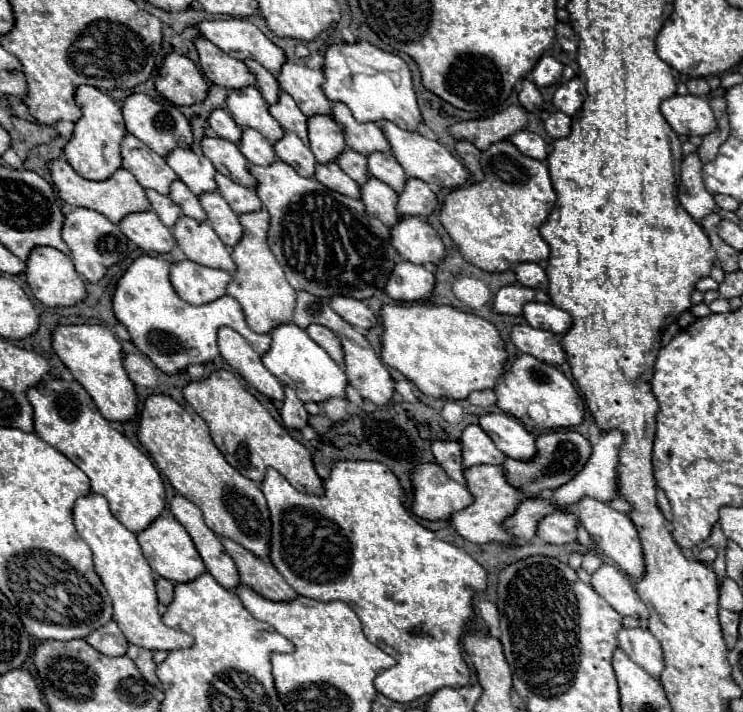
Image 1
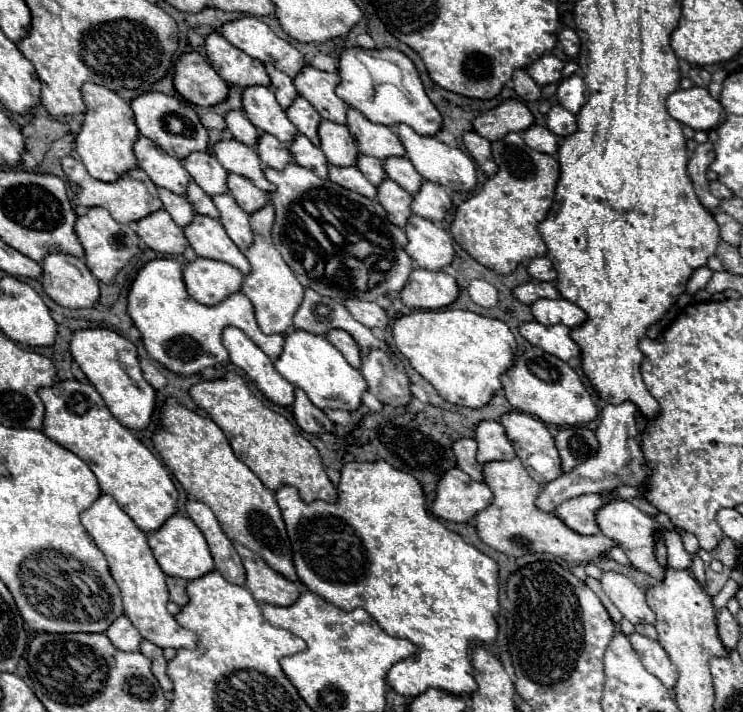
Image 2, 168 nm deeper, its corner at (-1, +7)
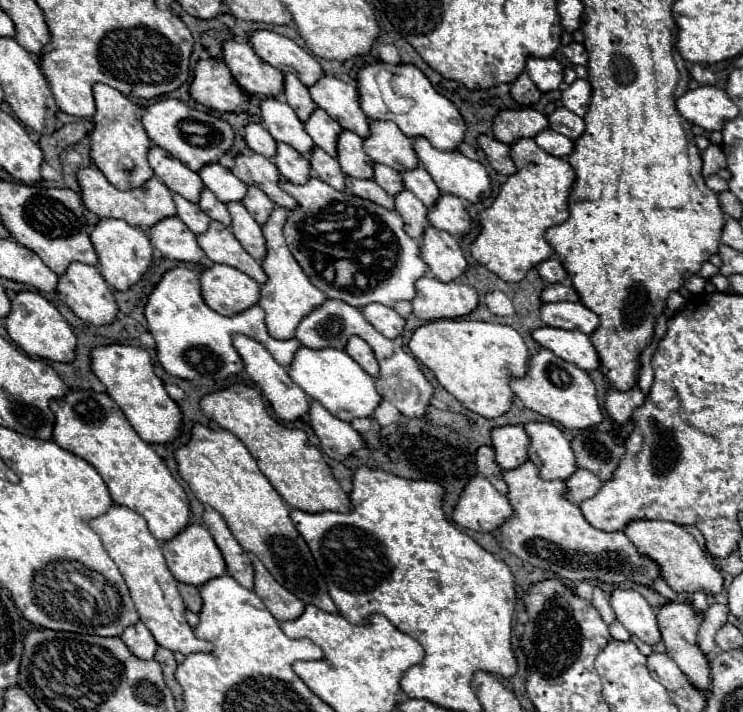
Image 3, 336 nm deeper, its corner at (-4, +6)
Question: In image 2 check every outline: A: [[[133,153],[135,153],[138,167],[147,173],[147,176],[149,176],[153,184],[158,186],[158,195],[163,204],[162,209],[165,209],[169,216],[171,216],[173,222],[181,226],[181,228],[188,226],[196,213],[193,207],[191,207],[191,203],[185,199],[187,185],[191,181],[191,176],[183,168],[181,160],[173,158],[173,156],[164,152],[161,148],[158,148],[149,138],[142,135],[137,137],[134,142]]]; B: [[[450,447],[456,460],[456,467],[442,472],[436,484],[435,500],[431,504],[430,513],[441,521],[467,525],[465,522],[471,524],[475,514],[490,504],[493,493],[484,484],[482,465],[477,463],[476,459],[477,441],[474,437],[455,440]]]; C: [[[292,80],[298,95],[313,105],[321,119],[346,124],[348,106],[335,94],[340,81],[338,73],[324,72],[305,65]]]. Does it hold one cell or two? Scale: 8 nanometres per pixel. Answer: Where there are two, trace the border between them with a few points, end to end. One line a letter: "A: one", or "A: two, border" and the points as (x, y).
A: two, border (158, 187), (166, 187), (175, 193), (184, 195)
B: two, border (455, 467), (460, 468), (477, 481), (483, 482)
C: one

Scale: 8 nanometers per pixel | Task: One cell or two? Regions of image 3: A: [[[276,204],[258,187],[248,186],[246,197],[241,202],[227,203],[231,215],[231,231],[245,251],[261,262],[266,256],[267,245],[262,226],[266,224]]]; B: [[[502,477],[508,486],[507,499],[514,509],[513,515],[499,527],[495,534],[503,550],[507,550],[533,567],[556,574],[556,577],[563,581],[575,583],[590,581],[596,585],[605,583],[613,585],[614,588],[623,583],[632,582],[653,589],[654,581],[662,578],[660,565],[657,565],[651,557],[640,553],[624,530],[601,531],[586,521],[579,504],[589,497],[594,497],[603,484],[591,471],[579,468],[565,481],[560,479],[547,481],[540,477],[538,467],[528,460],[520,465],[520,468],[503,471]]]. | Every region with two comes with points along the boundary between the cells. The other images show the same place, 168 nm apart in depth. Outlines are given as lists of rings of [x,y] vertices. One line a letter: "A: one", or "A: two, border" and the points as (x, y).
A: two, border (241, 202), (249, 214), (261, 226)
B: two, border (565, 481), (566, 496), (578, 504)

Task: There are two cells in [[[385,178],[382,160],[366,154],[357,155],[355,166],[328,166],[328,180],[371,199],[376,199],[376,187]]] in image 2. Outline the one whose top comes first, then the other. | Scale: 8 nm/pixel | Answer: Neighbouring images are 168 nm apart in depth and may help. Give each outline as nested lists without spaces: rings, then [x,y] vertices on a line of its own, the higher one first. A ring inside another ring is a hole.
[[[366,154],[357,155],[356,168],[359,168],[363,176],[376,186],[381,184],[386,178],[385,170],[383,170],[383,162],[374,156],[366,156]]]
[[[328,166],[328,180],[361,196],[376,199],[376,186],[373,186],[356,166]]]

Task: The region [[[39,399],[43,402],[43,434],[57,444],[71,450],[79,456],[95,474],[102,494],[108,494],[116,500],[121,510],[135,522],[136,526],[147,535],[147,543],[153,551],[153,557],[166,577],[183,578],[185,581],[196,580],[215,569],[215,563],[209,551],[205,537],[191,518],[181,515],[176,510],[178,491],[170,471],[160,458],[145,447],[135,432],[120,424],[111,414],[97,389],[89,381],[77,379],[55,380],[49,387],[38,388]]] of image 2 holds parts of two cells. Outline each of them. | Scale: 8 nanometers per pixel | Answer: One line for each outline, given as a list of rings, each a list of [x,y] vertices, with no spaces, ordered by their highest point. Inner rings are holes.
[[[77,379],[55,380],[49,387],[38,388],[38,396],[45,408],[43,434],[79,456],[95,474],[102,494],[108,494],[114,498],[121,510],[135,522],[140,530],[145,533],[154,532],[165,523],[167,518],[177,512],[176,502],[179,494],[172,482],[170,471],[155,452],[145,447],[135,432],[130,431],[130,428],[116,420],[93,384]]]
[[[174,513],[165,520],[158,530],[148,532],[147,543],[153,551],[153,557],[166,577],[183,578],[185,581],[196,580],[215,569],[215,563],[209,551],[205,537],[191,518],[181,513]]]

